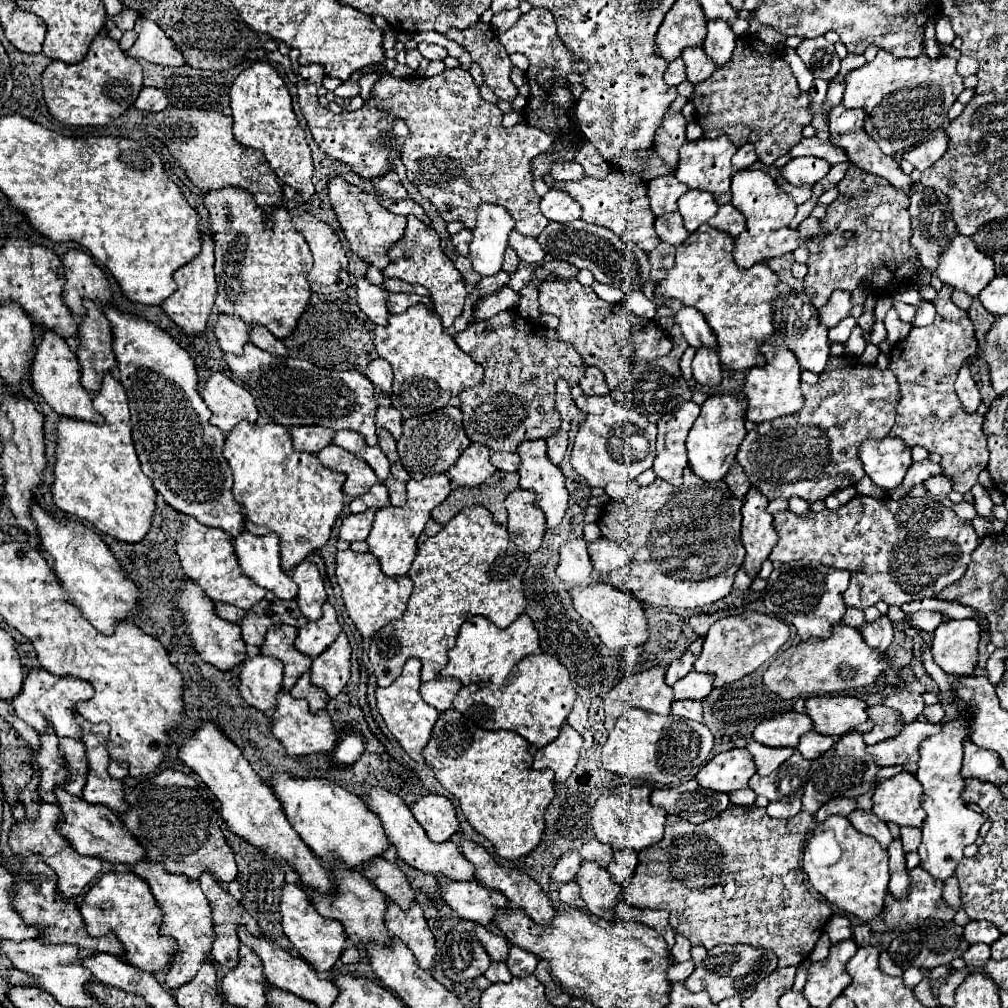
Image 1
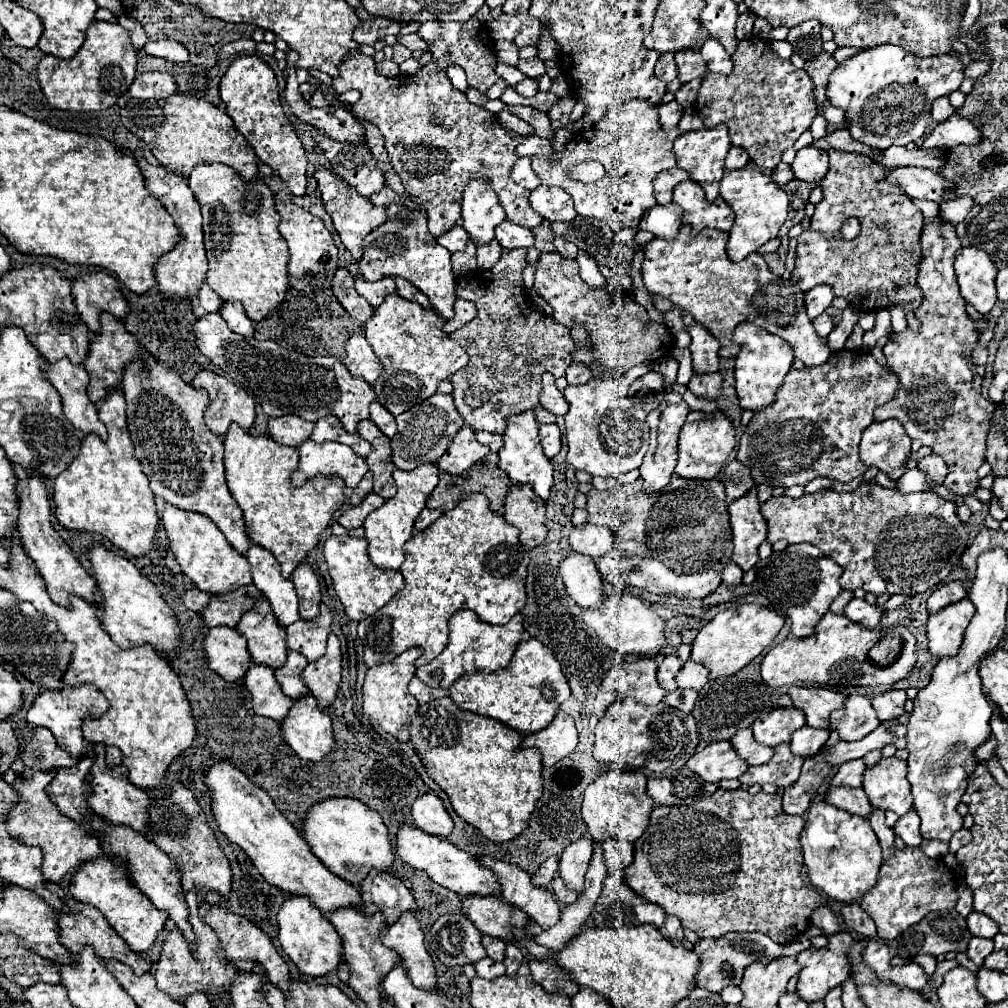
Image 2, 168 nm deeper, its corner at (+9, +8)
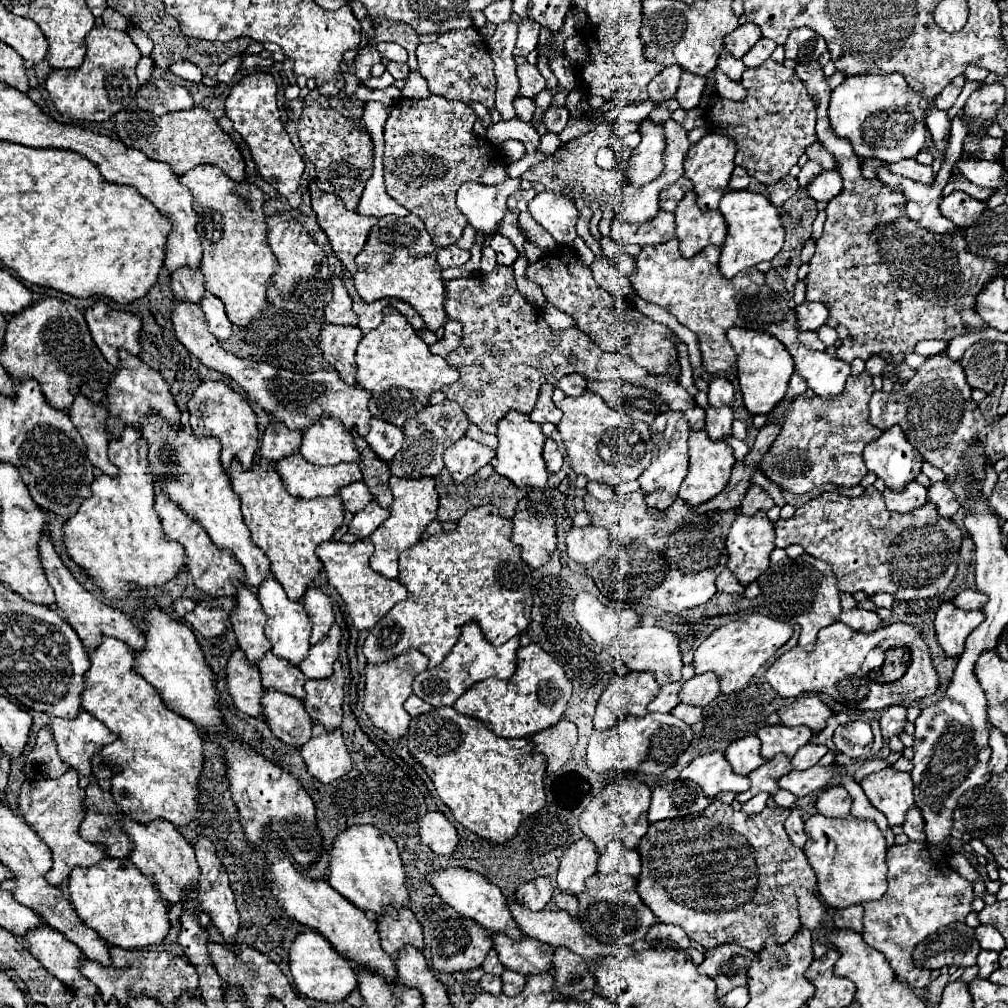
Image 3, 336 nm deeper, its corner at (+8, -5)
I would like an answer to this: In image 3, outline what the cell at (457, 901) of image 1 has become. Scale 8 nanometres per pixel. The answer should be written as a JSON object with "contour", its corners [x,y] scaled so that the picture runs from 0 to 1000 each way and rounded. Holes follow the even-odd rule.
{"contour":[[[491,925],[489,929],[491,942],[497,950],[497,954],[519,968],[529,968],[529,966],[539,966],[549,962],[549,946],[551,940],[545,937],[539,937],[531,931],[521,929],[519,933],[507,933],[501,927]]]}

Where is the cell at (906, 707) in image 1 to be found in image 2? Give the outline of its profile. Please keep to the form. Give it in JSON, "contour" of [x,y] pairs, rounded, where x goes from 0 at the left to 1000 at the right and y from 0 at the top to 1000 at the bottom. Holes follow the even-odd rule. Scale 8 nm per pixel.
{"contour":[[[885,684],[885,686],[865,691],[865,701],[873,715],[891,713],[893,709],[897,709],[899,707],[897,697],[899,697],[899,686],[895,684]]]}

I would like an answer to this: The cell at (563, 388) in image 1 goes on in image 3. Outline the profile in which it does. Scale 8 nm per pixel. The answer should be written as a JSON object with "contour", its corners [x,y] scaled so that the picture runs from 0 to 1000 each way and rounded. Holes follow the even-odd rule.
{"contour":[[[539,381],[537,387],[535,387],[533,401],[531,401],[529,409],[525,411],[525,415],[527,415],[529,419],[533,419],[533,421],[539,421],[539,419],[553,421],[553,419],[557,417],[557,407],[549,401],[547,391],[549,391],[549,383],[547,383],[547,381]]]}

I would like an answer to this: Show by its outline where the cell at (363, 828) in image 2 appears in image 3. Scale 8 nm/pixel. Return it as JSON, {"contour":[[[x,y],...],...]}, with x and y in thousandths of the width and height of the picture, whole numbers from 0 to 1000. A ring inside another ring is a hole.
{"contour":[[[348,819],[334,831],[328,843],[324,873],[326,879],[364,907],[380,909],[384,899],[390,899],[394,903],[400,901],[406,895],[402,871],[404,867],[392,835],[370,819]]]}

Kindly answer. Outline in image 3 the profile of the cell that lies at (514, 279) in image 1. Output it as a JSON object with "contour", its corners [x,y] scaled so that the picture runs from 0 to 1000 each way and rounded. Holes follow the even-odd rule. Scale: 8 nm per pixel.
{"contour":[[[493,264],[485,272],[469,272],[463,276],[449,276],[441,280],[441,310],[443,317],[453,317],[459,321],[459,341],[449,349],[443,351],[441,357],[445,363],[455,367],[455,377],[449,381],[441,382],[438,386],[443,393],[443,397],[451,397],[461,407],[465,419],[475,423],[479,429],[493,431],[493,419],[497,413],[505,407],[513,407],[519,411],[525,411],[533,399],[533,391],[539,379],[553,381],[557,373],[564,369],[574,369],[582,377],[608,377],[608,379],[626,379],[630,383],[638,383],[644,387],[650,387],[656,391],[656,399],[664,403],[664,407],[672,407],[680,413],[686,427],[697,427],[699,425],[699,407],[689,401],[689,397],[684,393],[684,389],[670,377],[662,373],[650,373],[644,367],[632,363],[622,351],[616,349],[600,349],[590,339],[584,337],[584,333],[572,325],[561,325],[561,327],[547,327],[545,321],[539,315],[539,310],[527,304],[521,294],[513,288],[509,266],[507,264]]]}

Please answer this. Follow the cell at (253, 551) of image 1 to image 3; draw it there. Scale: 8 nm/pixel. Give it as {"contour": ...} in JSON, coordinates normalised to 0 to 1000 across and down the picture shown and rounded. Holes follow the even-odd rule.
{"contour":[[[267,573],[259,579],[259,583],[255,585],[255,593],[265,609],[265,619],[263,619],[263,631],[269,635],[271,643],[269,647],[279,653],[279,655],[285,655],[289,661],[297,661],[303,651],[307,649],[307,631],[309,631],[309,617],[305,613],[305,607],[301,603],[299,597],[289,597],[281,585],[281,581],[273,575],[273,573]]]}

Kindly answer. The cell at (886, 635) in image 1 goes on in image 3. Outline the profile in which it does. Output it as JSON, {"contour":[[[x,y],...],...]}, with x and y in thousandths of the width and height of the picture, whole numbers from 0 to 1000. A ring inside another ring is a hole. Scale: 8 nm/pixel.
{"contour":[[[844,603],[844,605],[836,605],[830,613],[832,617],[848,623],[848,625],[854,625],[854,627],[866,627],[872,623],[874,619],[874,613],[864,607],[864,605],[854,605],[854,603]]]}

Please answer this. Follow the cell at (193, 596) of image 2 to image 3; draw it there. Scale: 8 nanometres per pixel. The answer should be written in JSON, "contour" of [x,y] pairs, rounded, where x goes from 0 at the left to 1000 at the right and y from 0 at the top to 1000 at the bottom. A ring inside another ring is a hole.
{"contour":[[[176,593],[174,597],[172,597],[172,605],[174,605],[174,609],[176,611],[184,611],[186,607],[189,607],[193,603],[193,597],[189,595],[189,593]]]}

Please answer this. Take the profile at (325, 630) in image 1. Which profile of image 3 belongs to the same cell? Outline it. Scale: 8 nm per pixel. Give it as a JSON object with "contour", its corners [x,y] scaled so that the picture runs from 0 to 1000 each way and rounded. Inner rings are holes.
{"contour":[[[334,619],[328,621],[326,629],[309,641],[307,651],[299,657],[297,665],[305,673],[326,673],[330,669],[330,657],[336,655],[336,635],[338,635],[338,623]]]}

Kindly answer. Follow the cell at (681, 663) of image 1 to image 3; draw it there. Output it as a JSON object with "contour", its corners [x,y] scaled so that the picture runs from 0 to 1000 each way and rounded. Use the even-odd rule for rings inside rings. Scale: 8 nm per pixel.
{"contour":[[[668,677],[668,679],[656,681],[654,688],[652,688],[650,694],[642,700],[642,704],[644,704],[644,706],[666,706],[666,704],[674,698],[674,692],[672,692],[674,683],[676,683],[676,677]]]}

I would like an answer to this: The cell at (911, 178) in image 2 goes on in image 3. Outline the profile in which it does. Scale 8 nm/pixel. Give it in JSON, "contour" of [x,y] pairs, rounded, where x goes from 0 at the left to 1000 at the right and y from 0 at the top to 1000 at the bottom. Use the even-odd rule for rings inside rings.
{"contour":[[[943,190],[934,196],[934,212],[951,226],[961,226],[977,208],[977,200],[963,196],[957,190]]]}

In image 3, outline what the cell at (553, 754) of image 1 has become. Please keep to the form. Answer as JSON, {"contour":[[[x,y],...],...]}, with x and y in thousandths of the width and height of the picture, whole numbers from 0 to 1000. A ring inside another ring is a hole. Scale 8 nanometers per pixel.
{"contour":[[[555,714],[551,720],[533,726],[527,732],[533,744],[541,746],[543,766],[549,768],[566,752],[568,740],[572,736],[572,720],[564,714]]]}

